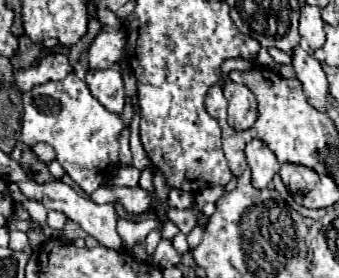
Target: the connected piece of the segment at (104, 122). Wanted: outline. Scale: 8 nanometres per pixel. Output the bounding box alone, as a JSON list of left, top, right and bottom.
[20,73,124,194]

